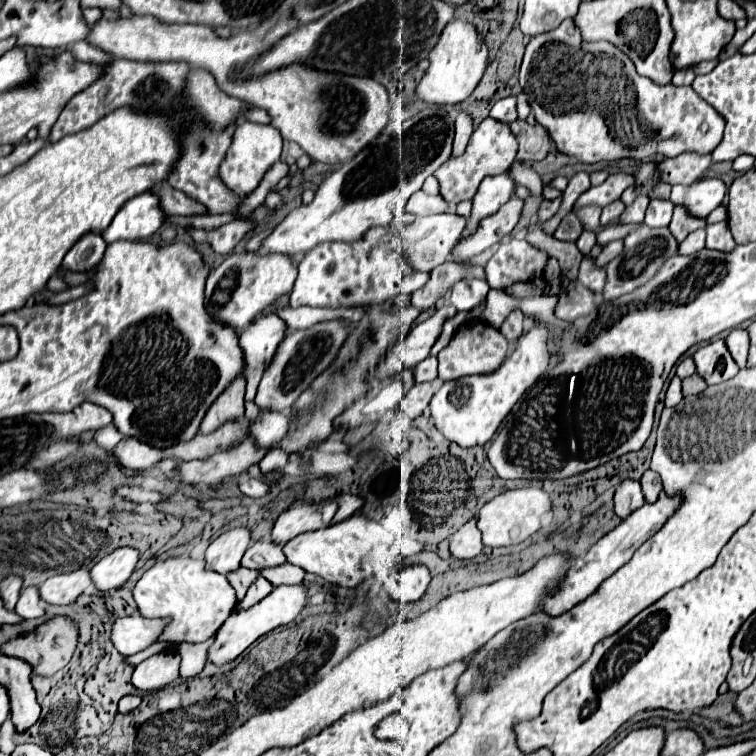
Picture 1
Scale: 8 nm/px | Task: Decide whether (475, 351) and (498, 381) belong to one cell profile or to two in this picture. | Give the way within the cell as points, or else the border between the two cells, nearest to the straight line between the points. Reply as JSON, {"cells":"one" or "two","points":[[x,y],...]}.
{"cells":"two","points":[[441,383],[459,380],[459,378],[464,378],[465,376],[492,374],[502,366],[502,363],[510,355],[512,348]]}

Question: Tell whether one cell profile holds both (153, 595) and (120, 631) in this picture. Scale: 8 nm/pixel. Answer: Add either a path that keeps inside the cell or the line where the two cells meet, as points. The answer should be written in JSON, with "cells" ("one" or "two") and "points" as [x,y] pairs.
{"cells":"two","points":[[138,613],[141,613],[141,616],[143,616],[143,618],[167,620],[167,623],[163,628],[162,634],[156,639],[156,641]]}

